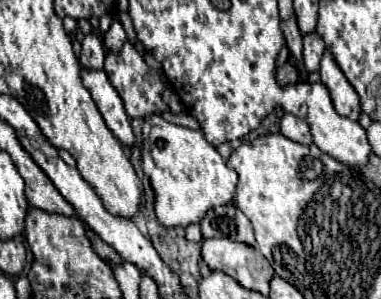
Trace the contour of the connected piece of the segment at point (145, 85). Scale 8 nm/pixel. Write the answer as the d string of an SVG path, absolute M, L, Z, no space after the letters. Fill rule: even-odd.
M128 41L124 43L120 53L108 53L106 55L106 65L104 71L112 83L112 87L118 91L118 95L124 101L124 109L130 115L130 119L144 119L148 115L154 113L164 113L168 111L168 105L162 101L162 81L158 77L158 73L150 67L146 67L142 55L136 51L136 47L132 47Z

